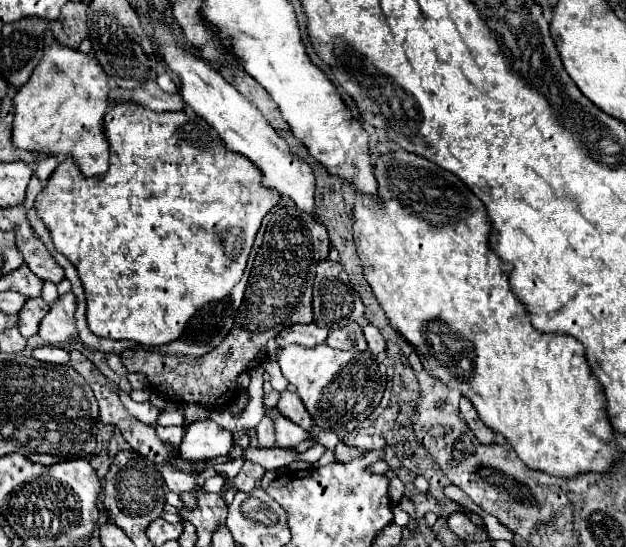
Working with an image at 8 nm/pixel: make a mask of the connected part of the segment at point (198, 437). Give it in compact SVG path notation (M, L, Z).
M194 421L186 425L184 439L178 453L186 461L206 461L228 455L232 447L232 433L214 421Z

